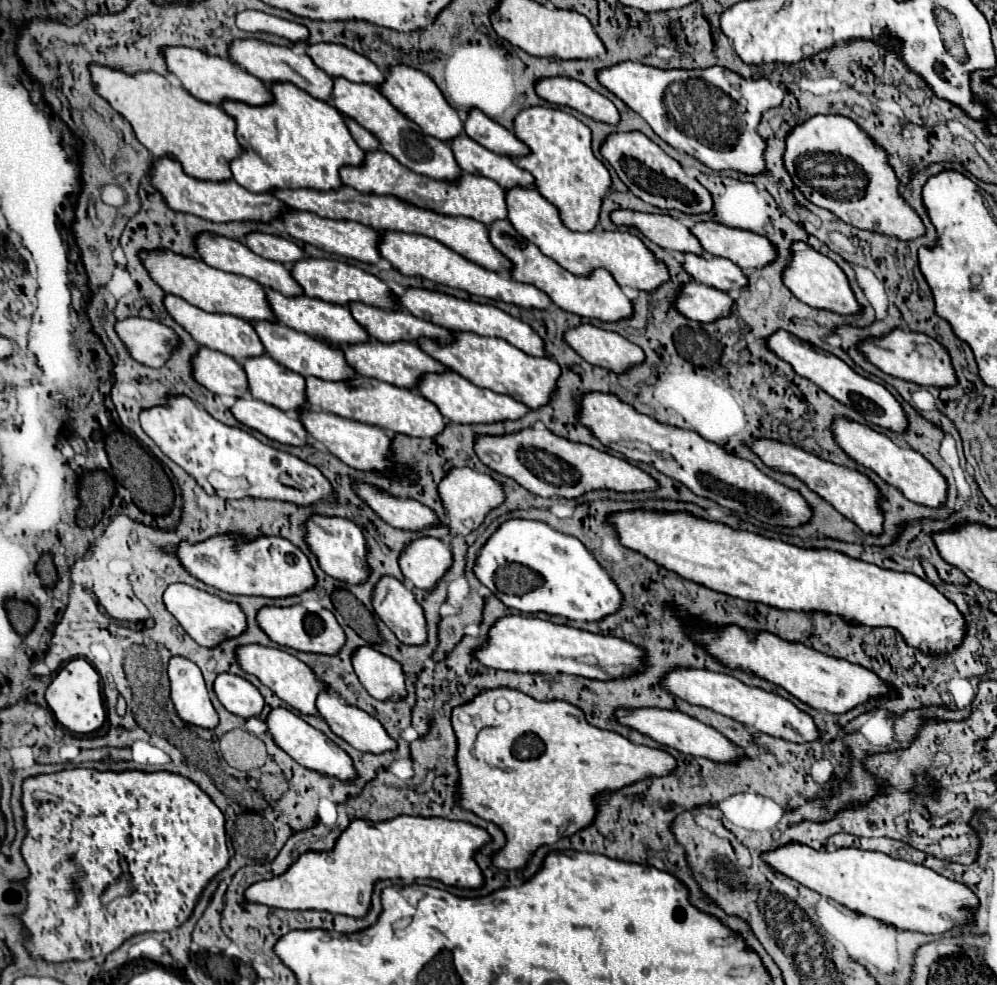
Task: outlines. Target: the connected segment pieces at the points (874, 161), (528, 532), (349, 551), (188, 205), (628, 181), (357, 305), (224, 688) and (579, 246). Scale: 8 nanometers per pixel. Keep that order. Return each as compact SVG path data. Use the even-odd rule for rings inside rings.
M818 114L802 124L796 124L786 136L784 168L790 174L794 186L810 202L830 210L850 226L896 236L900 240L914 240L924 232L924 224L918 218L918 214L898 194L898 180L894 176L894 170L886 164L886 152L874 146L874 142L850 118L836 116L836 114L828 114L828 116Z
M510 518L480 548L474 564L476 578L504 602L520 612L546 612L570 620L600 620L616 612L622 594L610 580L608 572L594 560L584 544L556 532L546 522Z
M312 514L304 522L304 540L312 554L318 558L320 568L330 574L332 578L346 580L350 584L364 582L368 576L366 566L366 542L360 532L360 528L346 518L340 516L324 516L324 514Z
M168 156L152 158L148 180L150 180L150 186L162 194L162 198L170 210L196 214L196 216L212 220L212 222L230 222L230 220L270 222L284 210L284 204L278 202L274 196L270 196L268 192L264 192L264 194L246 192L246 188L242 188L240 184L234 184L234 180L206 182L206 180L192 178L182 170L178 160L168 158Z
M642 132L608 134L600 146L600 154L616 170L618 178L628 186L628 190L652 206L658 206L662 210L674 208L686 214L700 214L712 208L710 192L698 180L688 178L682 166Z
M350 302L348 310L352 312L354 320L368 332L368 336L380 342L396 342L396 340L416 342L418 336L430 336L440 342L450 340L450 330L426 322L422 318L416 318L400 308L384 310L362 302Z
M218 674L214 680L214 692L222 706L236 716L258 716L264 708L264 698L258 688L236 674Z
M522 186L508 188L506 206L508 206L508 220L518 230L518 234L528 242L536 244L542 254L546 254L548 258L552 258L572 274L586 276L594 268L606 268L620 286L630 286L634 290L648 290L648 292L658 288L668 278L666 266L654 260L652 252L642 244L638 236L620 230L572 232L560 222L558 210L544 196L540 196L536 188L522 188Z

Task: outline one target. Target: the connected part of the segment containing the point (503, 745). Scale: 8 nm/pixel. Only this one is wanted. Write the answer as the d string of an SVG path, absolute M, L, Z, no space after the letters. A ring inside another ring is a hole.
M512 688L482 690L470 702L452 708L452 728L456 734L456 766L460 772L456 784L458 806L494 822L504 832L506 844L492 852L492 864L506 870L524 868L538 846L554 844L588 826L594 820L594 796L598 792L618 790L648 776L664 776L676 764L664 750L638 746L616 732L590 726L580 708L572 704L560 700L538 702ZM462 714L468 714L470 722L464 722L460 718Z

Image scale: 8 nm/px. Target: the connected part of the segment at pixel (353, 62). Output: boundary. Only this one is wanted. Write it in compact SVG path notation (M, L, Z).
M306 44L304 52L312 58L312 62L322 68L328 76L344 76L350 82L366 82L372 86L382 84L384 74L380 68L366 60L366 56L342 46L342 44Z

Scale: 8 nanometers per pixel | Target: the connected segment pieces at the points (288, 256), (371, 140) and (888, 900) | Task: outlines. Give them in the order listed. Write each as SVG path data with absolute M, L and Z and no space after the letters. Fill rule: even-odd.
M250 232L250 234L246 234L244 244L252 252L256 252L260 256L266 256L268 260L282 262L282 264L292 264L294 260L302 258L302 250L292 240L286 240L286 238L274 236L274 234Z
M346 118L346 126L348 126L348 130L350 130L350 134L352 134L352 138L356 140L356 144L364 150L364 152L372 152L372 150L378 150L378 140L368 132L368 130L364 130L358 122L354 122L354 120L350 120L350 118Z
M790 842L776 850L762 852L760 856L776 872L800 882L802 886L836 900L838 904L854 912L868 914L880 922L904 930L942 934L950 928L966 924L972 916L966 908L978 904L976 896L964 884L948 880L926 866L918 866L874 850L858 848L814 850L806 844Z

